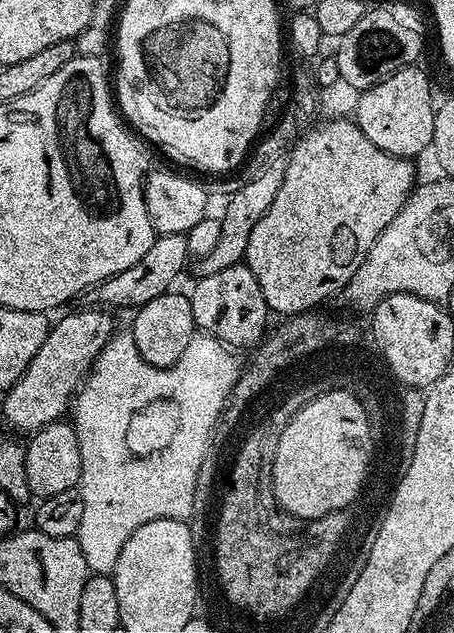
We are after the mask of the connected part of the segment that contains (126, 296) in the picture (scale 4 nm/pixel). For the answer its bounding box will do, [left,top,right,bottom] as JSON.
[87,234,190,311]

